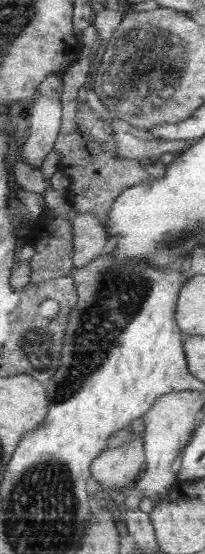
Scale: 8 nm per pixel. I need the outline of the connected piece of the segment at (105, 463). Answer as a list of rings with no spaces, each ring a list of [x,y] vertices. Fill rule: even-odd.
[[[144,418],[134,420],[130,427],[133,433],[131,442],[120,448],[109,448],[92,462],[92,475],[104,490],[128,486],[144,471],[147,454],[143,437],[146,428]]]

